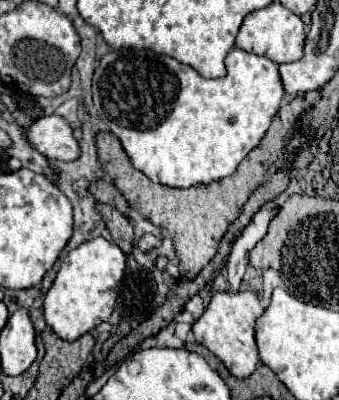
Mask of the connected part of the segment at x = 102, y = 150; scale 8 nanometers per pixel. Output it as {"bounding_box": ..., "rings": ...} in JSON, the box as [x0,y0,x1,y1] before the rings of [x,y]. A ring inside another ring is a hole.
{"bounding_box":[97,96,309,280],"rings":[[[297,96],[291,100],[287,106],[281,106],[279,112],[275,114],[267,134],[261,138],[259,146],[247,154],[247,158],[239,164],[239,170],[231,174],[231,178],[223,178],[219,182],[211,182],[207,186],[193,186],[193,188],[169,188],[151,182],[143,172],[133,168],[131,160],[123,152],[121,142],[111,134],[111,132],[97,132],[97,156],[103,162],[107,174],[113,178],[113,184],[117,190],[125,196],[131,208],[135,208],[143,218],[147,218],[151,224],[161,226],[169,232],[175,244],[175,252],[179,258],[179,272],[183,278],[191,280],[195,278],[203,266],[209,264],[209,260],[215,256],[219,240],[227,232],[231,218],[235,220],[239,216],[241,206],[247,202],[249,194],[263,182],[265,172],[269,170],[275,160],[281,158],[283,148],[291,142],[293,130],[297,130],[297,118],[301,112],[309,108],[309,104]]]}

